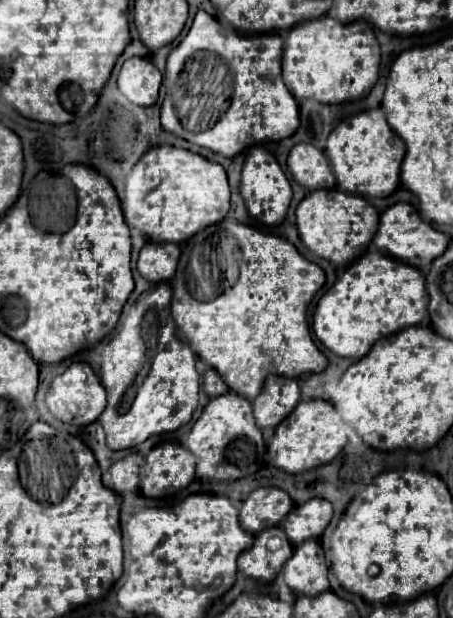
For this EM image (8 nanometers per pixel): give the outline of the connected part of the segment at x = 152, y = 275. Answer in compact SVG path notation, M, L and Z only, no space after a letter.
M149 243L139 253L137 269L151 283L169 281L175 275L179 253L175 243Z

